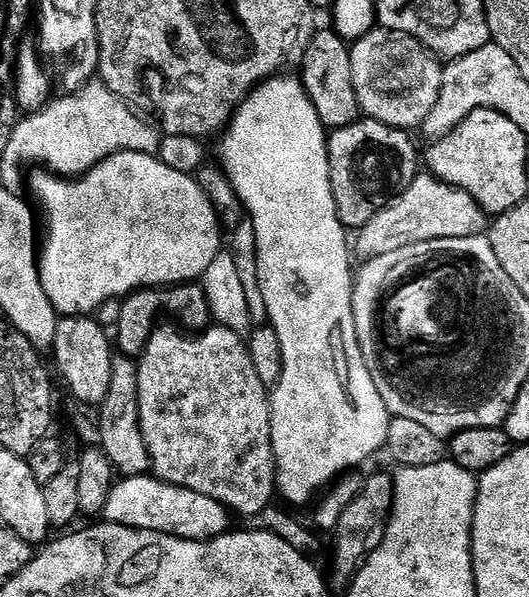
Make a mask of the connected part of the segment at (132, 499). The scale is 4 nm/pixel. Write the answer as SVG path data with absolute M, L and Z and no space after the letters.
M149 473L130 475L114 482L113 492L111 497L107 497L103 515L111 523L158 531L180 539L214 539L226 534L231 527L231 512L219 501L203 497L203 493L165 483Z

